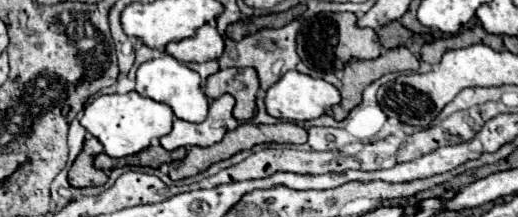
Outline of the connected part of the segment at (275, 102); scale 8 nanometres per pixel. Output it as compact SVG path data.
M287 71L277 83L273 83L265 95L265 107L267 113L277 117L277 119L285 119L285 121L309 121L315 117L321 117L323 113L329 113L333 105L337 105L341 101L341 95L337 91L337 87L333 87L331 83L327 83L325 79L315 79L311 75L299 73L299 71Z

